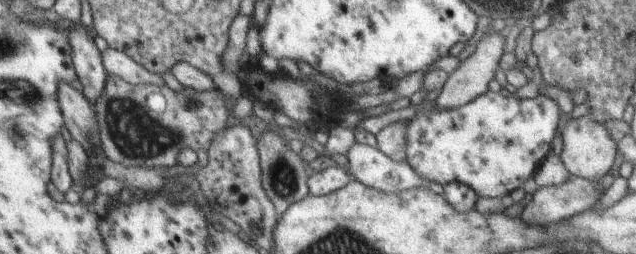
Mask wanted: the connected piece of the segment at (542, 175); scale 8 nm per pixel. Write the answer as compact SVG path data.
M557 155L545 156L538 165L535 175L523 183L525 192L534 194L539 188L559 185L569 179L570 173Z

